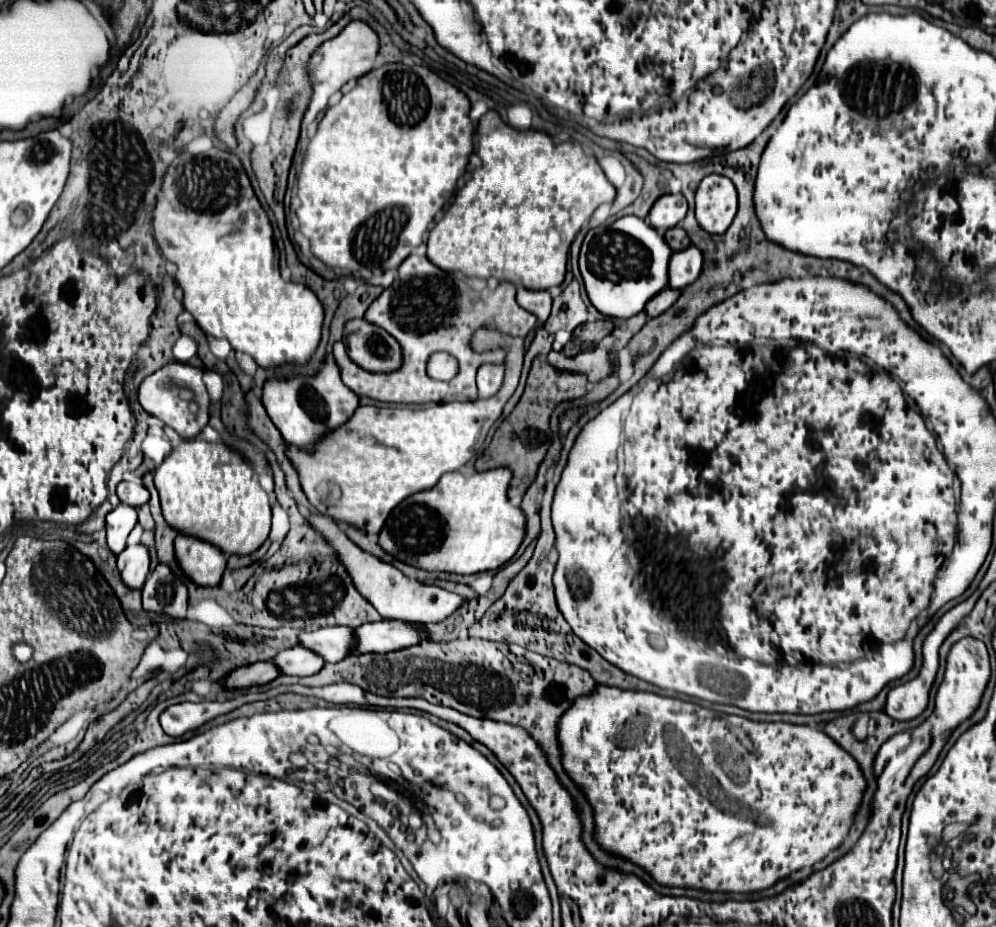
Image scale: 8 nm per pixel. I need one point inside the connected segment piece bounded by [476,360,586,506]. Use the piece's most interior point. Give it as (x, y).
(521, 442)

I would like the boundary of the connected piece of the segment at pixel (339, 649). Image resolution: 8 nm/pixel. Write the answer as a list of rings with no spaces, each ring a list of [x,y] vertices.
[[[338,626],[338,628],[318,628],[310,632],[302,632],[298,636],[298,644],[314,650],[324,662],[340,662],[350,654],[354,638],[354,628]]]

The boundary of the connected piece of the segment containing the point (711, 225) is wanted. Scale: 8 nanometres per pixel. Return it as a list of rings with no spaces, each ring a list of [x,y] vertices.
[[[706,176],[696,190],[696,220],[708,234],[724,234],[736,216],[738,200],[732,180]]]

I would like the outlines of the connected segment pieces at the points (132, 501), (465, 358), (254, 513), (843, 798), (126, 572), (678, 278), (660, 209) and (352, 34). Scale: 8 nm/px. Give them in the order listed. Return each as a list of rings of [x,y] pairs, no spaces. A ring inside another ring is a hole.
[[[120,482],[118,484],[118,498],[120,502],[132,506],[132,508],[140,508],[148,502],[150,494],[148,490],[142,486],[142,484],[136,484],[136,482]]]
[[[410,254],[398,268],[398,278],[366,310],[366,320],[386,328],[402,346],[402,368],[394,372],[368,372],[342,356],[342,344],[334,344],[334,358],[342,372],[342,382],[356,394],[394,404],[444,404],[458,398],[476,400],[476,372],[482,364],[502,364],[504,352],[476,354],[470,350],[470,336],[476,328],[498,328],[512,336],[526,336],[538,318],[518,306],[516,286],[500,282],[496,290],[472,290],[464,280],[452,278],[426,256]],[[434,352],[450,352],[460,362],[460,372],[450,382],[434,382],[426,374],[426,360]]]
[[[184,440],[170,452],[162,466],[154,470],[154,484],[160,494],[164,520],[180,534],[210,542],[224,554],[246,556],[256,552],[270,532],[270,504],[268,494],[258,484],[254,470],[242,460],[240,454],[228,446],[208,444],[202,440]]]
[[[598,684],[590,694],[576,698],[558,720],[562,766],[594,810],[594,840],[602,850],[610,852],[612,856],[622,856],[624,860],[630,860],[632,864],[640,866],[660,886],[750,894],[772,888],[778,880],[784,880],[806,866],[814,866],[816,862],[824,860],[832,850],[842,846],[866,790],[866,778],[862,776],[858,762],[846,750],[842,750],[822,728],[786,722],[757,722],[742,716],[728,716],[704,708],[690,698],[692,697],[688,700],[678,700],[652,694],[650,690],[620,690]]]
[[[142,544],[128,546],[118,556],[118,570],[120,570],[122,582],[130,590],[140,590],[144,586],[144,580],[148,576],[148,566],[150,566],[150,556],[146,546]]]
[[[688,246],[682,252],[672,252],[668,266],[668,286],[684,288],[698,278],[702,272],[702,252],[696,246]]]
[[[664,194],[654,202],[648,218],[652,228],[656,228],[658,232],[666,232],[684,220],[686,210],[688,210],[688,204],[682,194]]]
[[[352,20],[336,38],[332,38],[330,42],[322,44],[318,54],[322,56],[322,60],[318,64],[310,62],[308,64],[308,70],[312,74],[312,84],[314,84],[314,94],[312,94],[312,102],[308,106],[308,112],[304,114],[304,120],[302,120],[302,138],[306,138],[306,126],[308,122],[314,122],[316,120],[316,114],[326,108],[328,104],[328,98],[334,94],[334,92],[340,92],[340,88],[352,80],[354,76],[360,78],[364,76],[370,68],[374,68],[374,62],[376,62],[376,56],[378,56],[378,50],[380,50],[380,38],[378,34],[362,20]]]

